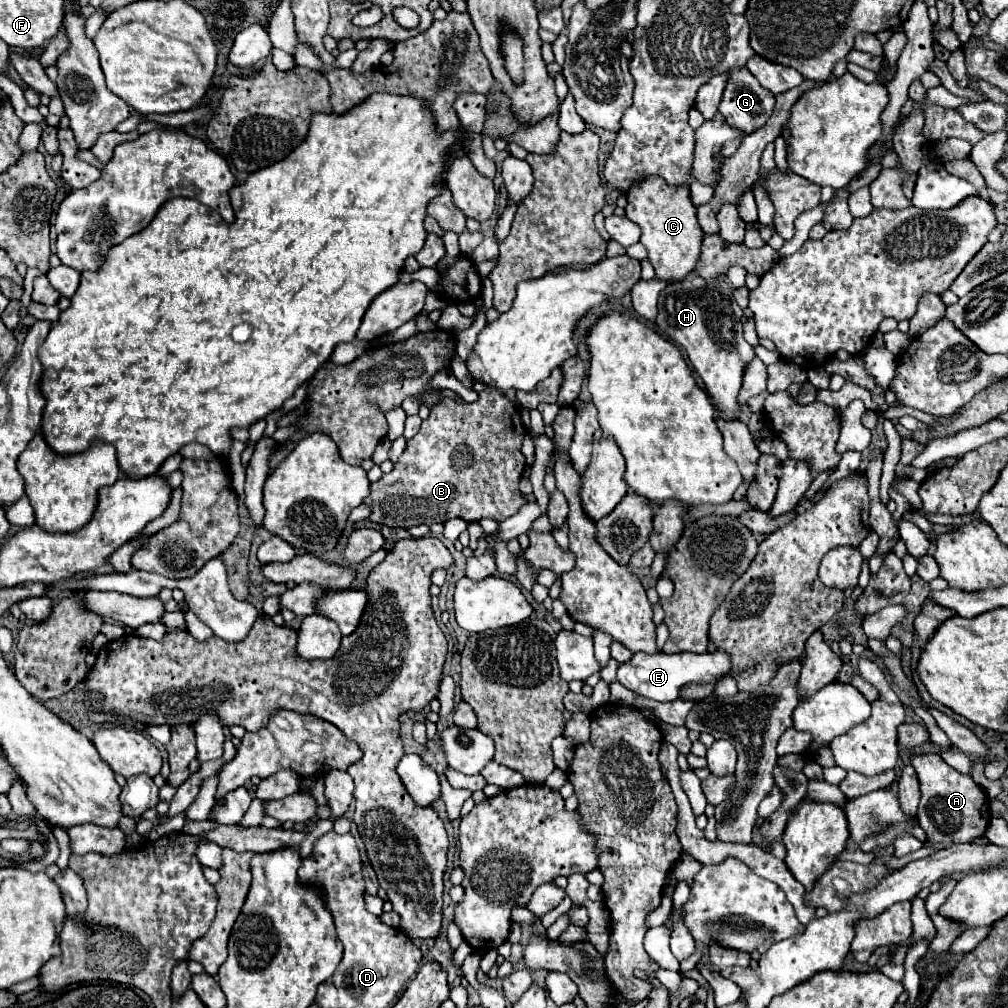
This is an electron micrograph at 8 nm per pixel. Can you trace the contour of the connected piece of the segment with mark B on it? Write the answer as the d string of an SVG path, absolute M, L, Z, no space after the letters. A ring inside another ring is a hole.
M483 390L479 392L479 400L473 404L443 398L435 404L435 408L431 408L431 414L423 420L421 430L407 442L407 448L395 462L393 472L371 484L371 494L363 500L371 508L369 522L389 528L411 528L417 524L431 526L433 522L447 522L449 518L477 522L481 518L505 520L517 514L519 508L527 504L519 492L519 480L527 464L521 454L521 440L525 432L519 410L501 390Z

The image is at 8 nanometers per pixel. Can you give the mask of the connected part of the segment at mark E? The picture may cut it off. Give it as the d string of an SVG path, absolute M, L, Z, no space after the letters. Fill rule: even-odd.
M715 650L713 654L711 652L705 652L705 654L665 654L665 652L657 652L657 654L647 654L647 652L635 652L631 656L631 660L619 664L619 670L617 670L617 680L645 696L645 698L651 698L651 700L659 700L659 702L669 702L669 700L675 700L679 696L679 688L683 684L689 684L689 682L711 682L711 680L719 680L721 676L727 676L729 674L729 656L725 652L719 652Z

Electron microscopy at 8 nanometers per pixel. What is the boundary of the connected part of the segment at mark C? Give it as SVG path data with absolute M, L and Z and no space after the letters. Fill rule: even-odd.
M647 176L643 182L635 184L627 192L627 202L629 204L625 208L627 212L625 216L641 228L639 242L647 248L649 252L647 260L655 268L657 278L675 282L691 274L701 258L701 246L705 234L697 222L697 208L689 198L689 190L669 186L659 176Z

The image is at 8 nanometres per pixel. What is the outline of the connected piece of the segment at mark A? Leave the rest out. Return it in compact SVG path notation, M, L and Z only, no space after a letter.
M919 754L911 758L913 768L917 770L921 784L921 804L917 810L917 820L923 826L927 846L953 846L973 842L975 838L983 838L991 814L989 814L989 798L983 788L973 780L973 776L963 774L951 768L939 754Z

